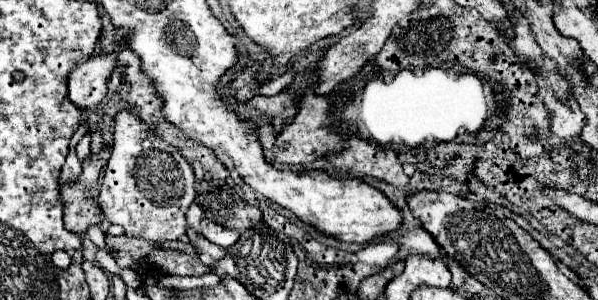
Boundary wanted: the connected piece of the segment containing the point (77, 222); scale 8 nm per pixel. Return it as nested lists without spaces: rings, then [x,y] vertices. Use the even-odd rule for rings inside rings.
[[[103,151],[91,153],[83,163],[81,175],[73,183],[65,183],[61,187],[61,197],[65,205],[65,227],[77,233],[81,239],[87,229],[101,223],[99,203],[97,203],[97,183],[103,171]]]

